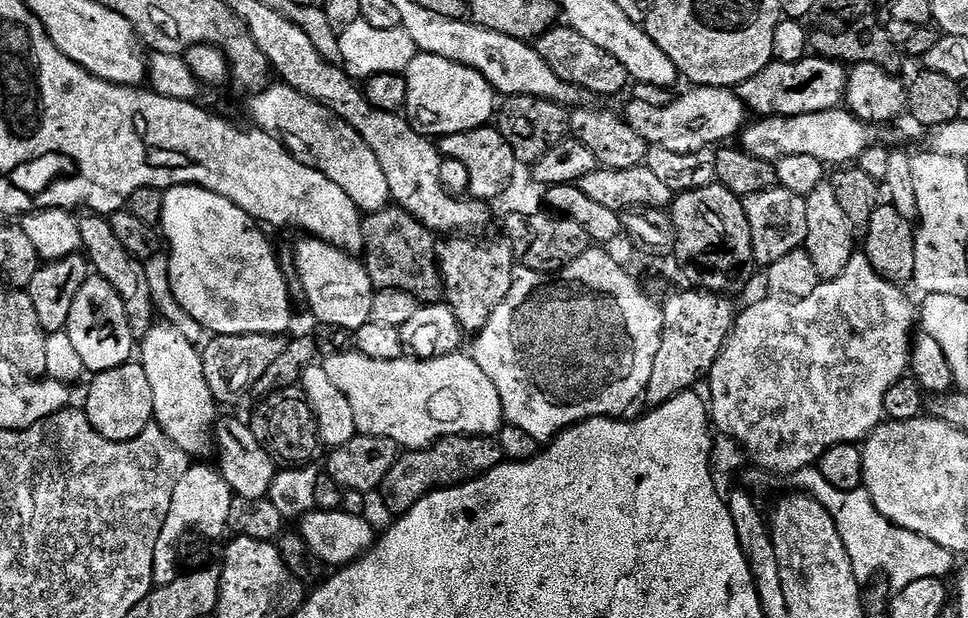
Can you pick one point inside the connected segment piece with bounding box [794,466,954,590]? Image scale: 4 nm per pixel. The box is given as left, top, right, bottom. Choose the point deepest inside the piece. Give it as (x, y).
(875, 544)

